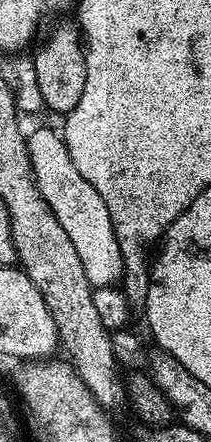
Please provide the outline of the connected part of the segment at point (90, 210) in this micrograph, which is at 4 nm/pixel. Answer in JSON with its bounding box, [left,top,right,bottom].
[26,129,123,288]

